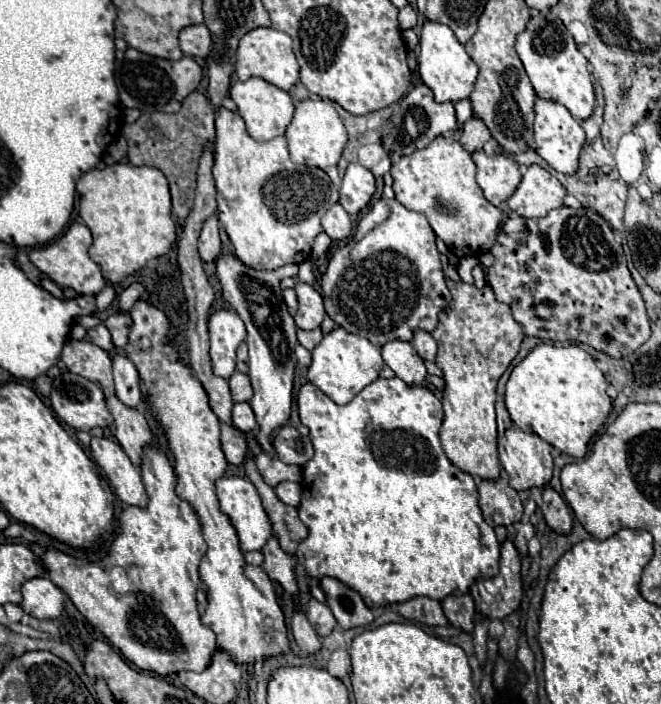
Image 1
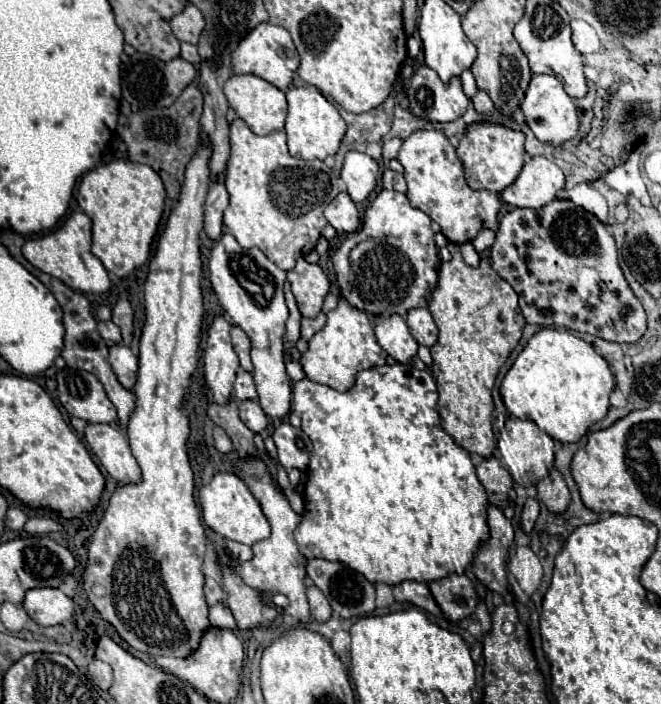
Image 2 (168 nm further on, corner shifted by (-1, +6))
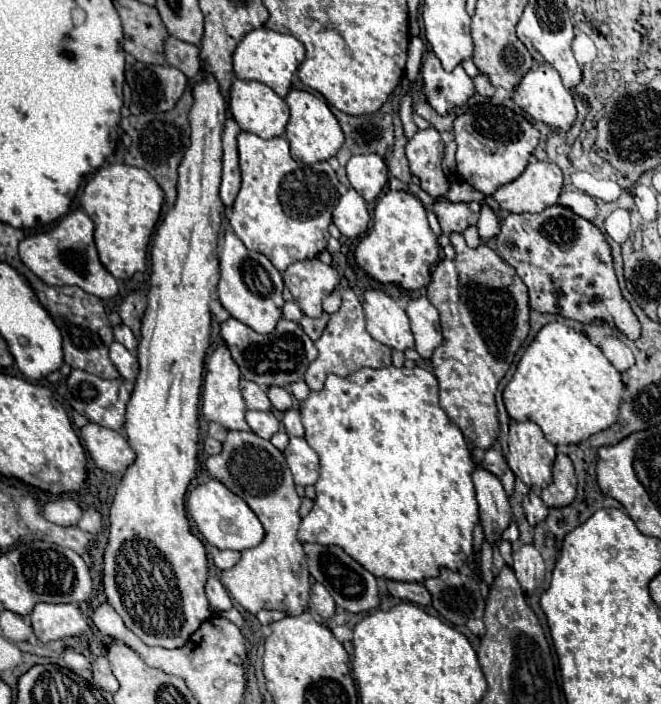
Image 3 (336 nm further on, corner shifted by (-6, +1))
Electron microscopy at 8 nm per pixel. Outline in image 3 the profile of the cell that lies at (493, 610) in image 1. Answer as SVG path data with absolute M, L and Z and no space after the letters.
M472 456L476 464L472 472L472 482L476 488L476 500L480 506L480 522L488 542L494 542L510 524L512 510L508 504L508 494L502 488L502 482L492 472L484 470L480 462Z

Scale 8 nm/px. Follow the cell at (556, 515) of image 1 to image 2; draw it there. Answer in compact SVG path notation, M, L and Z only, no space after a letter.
M551 469L551 473L537 485L537 499L543 501L549 511L565 513L571 501L571 495L557 469Z

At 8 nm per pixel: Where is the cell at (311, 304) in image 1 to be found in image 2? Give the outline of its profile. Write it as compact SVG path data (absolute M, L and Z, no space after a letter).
M299 259L293 269L287 271L291 291L297 299L303 317L317 317L323 307L323 299L329 293L329 279L319 265L311 265Z

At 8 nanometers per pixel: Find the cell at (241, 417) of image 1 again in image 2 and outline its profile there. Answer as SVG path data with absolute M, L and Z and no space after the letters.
M241 401L239 417L255 433L259 433L267 427L267 415L263 413L263 409L259 407L257 401Z

